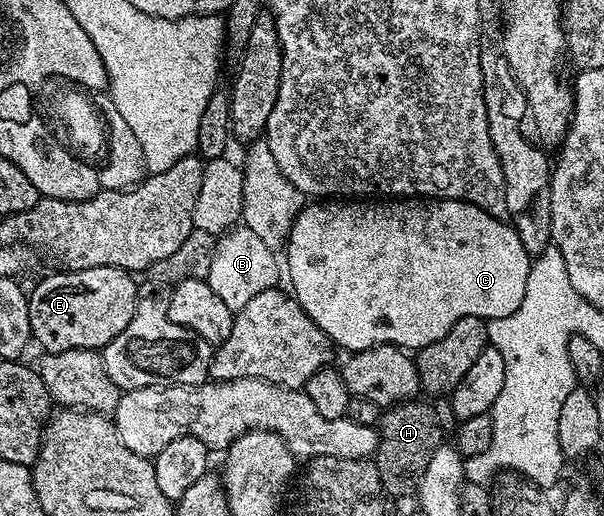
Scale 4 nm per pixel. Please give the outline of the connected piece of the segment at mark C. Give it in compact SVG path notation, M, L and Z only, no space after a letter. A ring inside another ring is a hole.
M390 198L388 201L313 201L310 205L302 206L302 209L297 214L297 219L293 223L292 229L290 229L289 238L287 242L287 250L289 249L289 279L293 282L293 288L291 288L292 294L295 296L297 303L307 313L308 317L311 317L315 325L326 334L326 337L336 345L345 350L345 353L352 353L355 351L362 351L363 349L371 349L372 347L378 347L379 345L387 345L388 343L393 347L400 347L402 349L420 349L431 345L435 341L439 341L439 337L443 337L447 332L452 329L455 324L463 317L479 317L486 321L507 317L509 314L514 313L515 309L519 309L519 304L523 302L523 293L527 293L527 277L529 276L529 268L531 266L531 256L527 249L523 247L522 242L519 239L518 233L515 233L512 223L505 219L496 219L491 213L487 213L483 209L479 209L475 205L470 203L464 203L458 199L429 199L428 201L414 201L412 198Z

